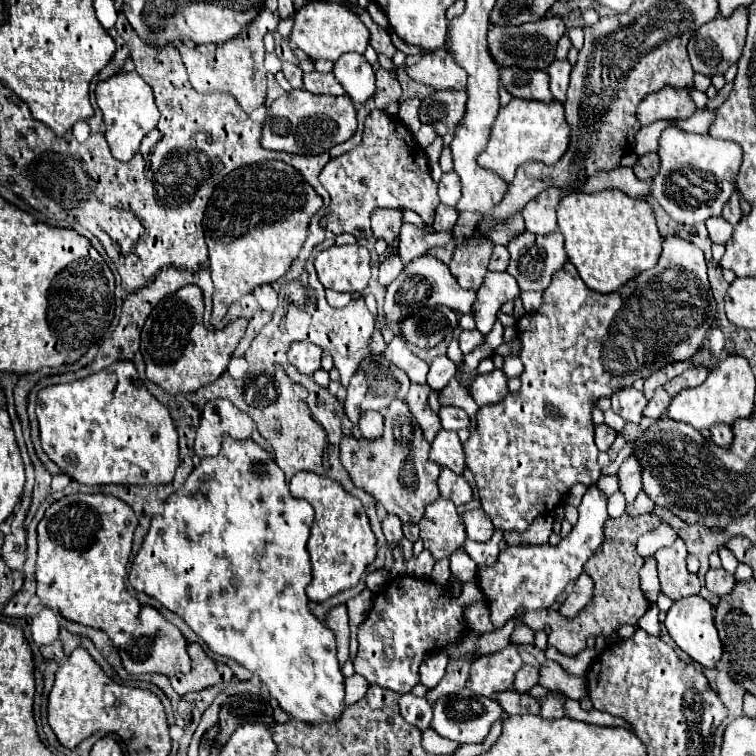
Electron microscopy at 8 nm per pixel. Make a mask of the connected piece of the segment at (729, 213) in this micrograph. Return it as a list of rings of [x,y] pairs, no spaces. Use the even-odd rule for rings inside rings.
[[[732,195],[730,203],[726,203],[724,211],[722,211],[722,217],[730,223],[730,225],[738,225],[742,221],[742,211],[740,211],[740,195]]]

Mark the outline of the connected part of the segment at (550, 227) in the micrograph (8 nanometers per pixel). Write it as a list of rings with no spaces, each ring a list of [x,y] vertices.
[[[550,187],[550,189],[542,191],[536,199],[526,203],[522,215],[526,221],[526,229],[530,233],[546,235],[546,233],[552,233],[558,229],[554,207],[558,205],[560,197],[562,197],[562,191],[558,191],[556,187]]]

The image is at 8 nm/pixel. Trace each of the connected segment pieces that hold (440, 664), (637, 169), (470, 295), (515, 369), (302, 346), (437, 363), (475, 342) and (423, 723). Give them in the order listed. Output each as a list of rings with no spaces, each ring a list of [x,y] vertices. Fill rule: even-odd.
[[[436,651],[432,655],[426,655],[420,667],[420,683],[426,687],[436,687],[438,681],[444,677],[444,669],[448,665],[448,653]]]
[[[656,153],[644,155],[638,159],[638,163],[634,165],[634,173],[638,179],[646,181],[646,179],[654,179],[660,171],[660,157]]]
[[[422,255],[416,257],[414,261],[410,261],[402,273],[398,275],[398,279],[394,279],[388,287],[386,287],[386,299],[384,299],[384,313],[382,317],[378,317],[376,321],[376,329],[384,331],[388,325],[398,325],[404,319],[408,319],[418,307],[432,307],[432,305],[446,305],[458,313],[468,313],[470,315],[470,307],[476,299],[474,291],[462,289],[454,275],[450,273],[450,269],[436,257],[432,255]]]
[[[508,355],[508,357],[504,357],[504,367],[502,367],[502,371],[506,373],[508,379],[520,377],[522,371],[524,371],[524,365],[522,365],[522,361],[520,361],[518,355]]]
[[[296,341],[288,349],[288,361],[304,375],[314,375],[322,365],[322,349],[310,341]]]
[[[440,355],[432,361],[430,365],[430,373],[428,373],[428,385],[432,389],[442,389],[448,385],[448,381],[456,375],[458,367],[452,359],[448,359],[446,355]]]
[[[476,329],[474,331],[462,331],[462,335],[460,335],[460,349],[462,349],[462,353],[470,353],[476,347],[484,345],[484,341],[486,341],[486,337],[482,333],[478,333]]]
[[[410,693],[402,695],[400,699],[400,713],[402,717],[412,723],[414,727],[418,727],[420,731],[428,729],[430,727],[430,721],[432,721],[432,707],[428,705],[426,699],[420,699],[420,697],[414,697]]]

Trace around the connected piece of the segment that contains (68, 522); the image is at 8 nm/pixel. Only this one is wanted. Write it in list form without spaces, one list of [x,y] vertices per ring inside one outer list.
[[[74,493],[66,495],[60,501],[52,503],[42,521],[38,523],[38,597],[46,605],[56,605],[60,613],[76,623],[102,629],[110,635],[116,647],[122,647],[130,641],[132,633],[138,629],[138,613],[142,609],[136,595],[126,587],[126,565],[132,553],[132,535],[138,527],[138,519],[128,503],[122,503],[118,497],[110,495],[84,495]]]

